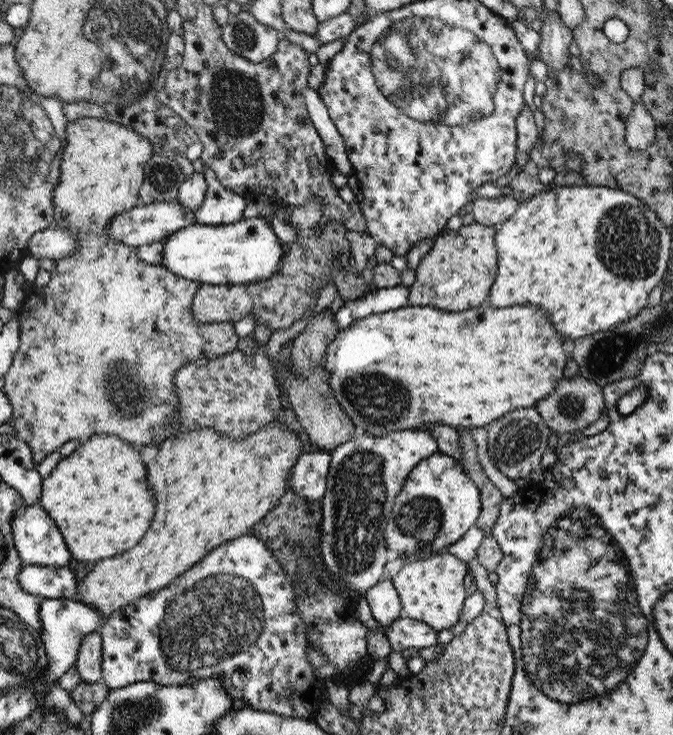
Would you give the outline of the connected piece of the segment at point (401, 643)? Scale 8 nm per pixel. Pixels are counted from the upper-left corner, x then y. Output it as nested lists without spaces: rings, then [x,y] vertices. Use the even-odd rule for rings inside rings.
[[[401,616],[394,623],[390,623],[385,630],[385,635],[392,645],[392,651],[401,653],[407,649],[428,648],[438,646],[438,633],[426,622],[420,622],[408,616]]]

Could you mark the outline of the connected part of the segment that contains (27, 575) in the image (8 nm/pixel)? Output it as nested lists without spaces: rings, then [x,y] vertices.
[[[23,563],[18,581],[22,589],[40,598],[72,599],[78,595],[78,580],[68,566],[34,566],[33,563]]]

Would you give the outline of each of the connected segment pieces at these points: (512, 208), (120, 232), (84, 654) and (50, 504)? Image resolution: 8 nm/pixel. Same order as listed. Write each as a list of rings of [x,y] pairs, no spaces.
[[[504,194],[495,198],[475,196],[469,207],[476,223],[498,228],[514,215],[519,203],[513,196]]]
[[[176,198],[171,201],[156,201],[147,205],[140,203],[128,213],[116,216],[106,228],[106,233],[110,239],[116,239],[124,245],[141,247],[162,241],[177,230],[195,223],[197,223],[197,214],[192,210],[187,210]]]
[[[98,631],[84,638],[77,655],[75,668],[82,681],[87,683],[101,682],[102,640]]]
[[[92,435],[43,478],[39,504],[57,522],[78,561],[97,563],[123,554],[150,528],[158,500],[146,480],[149,470],[134,448],[118,435]]]

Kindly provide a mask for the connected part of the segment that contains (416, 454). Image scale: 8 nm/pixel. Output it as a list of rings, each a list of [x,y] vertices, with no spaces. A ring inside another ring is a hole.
[[[410,429],[386,432],[382,436],[357,432],[348,442],[342,443],[330,452],[331,463],[326,492],[320,501],[323,510],[320,552],[329,572],[345,581],[358,595],[378,584],[385,569],[388,544],[384,531],[393,518],[394,499],[402,491],[404,482],[414,466],[437,451],[439,444],[428,430]]]

